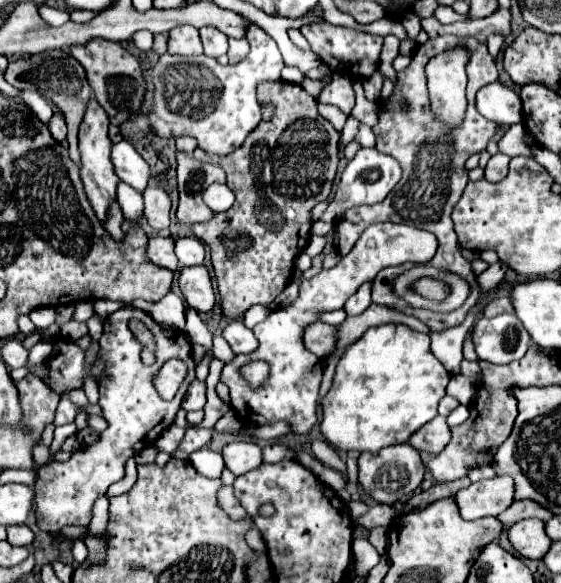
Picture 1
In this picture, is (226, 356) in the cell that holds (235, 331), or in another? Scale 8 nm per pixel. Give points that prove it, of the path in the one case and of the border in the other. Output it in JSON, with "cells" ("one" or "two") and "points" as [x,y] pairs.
{"cells":"two","points":[[220,333],[224,337],[224,340],[230,345],[230,348],[234,351],[235,355]]}

